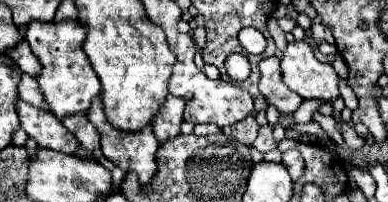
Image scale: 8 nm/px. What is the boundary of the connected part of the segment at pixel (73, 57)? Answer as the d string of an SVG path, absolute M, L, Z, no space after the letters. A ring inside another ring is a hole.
M31 20L25 28L25 40L29 42L33 54L43 64L41 76L37 78L45 100L51 112L61 120L69 114L87 112L93 98L101 94L101 82L83 52L83 42L87 38L85 26L79 20L61 20L61 22L41 22Z

